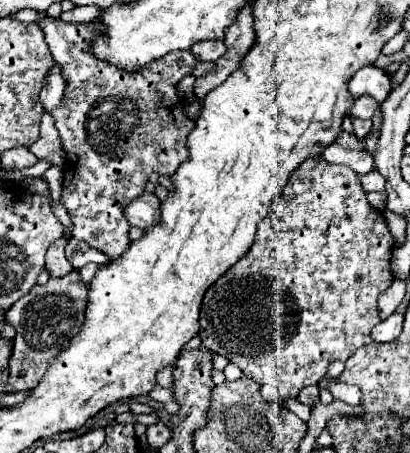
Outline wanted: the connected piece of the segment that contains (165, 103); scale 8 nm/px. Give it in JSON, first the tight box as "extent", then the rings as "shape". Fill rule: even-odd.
{"extent":[39,16,201,260],"shape":[[[45,16],[39,20],[39,26],[43,28],[45,42],[49,44],[49,50],[53,54],[55,62],[61,66],[61,74],[67,84],[65,96],[63,96],[63,106],[53,112],[53,118],[55,118],[55,128],[63,142],[63,150],[67,154],[61,200],[73,218],[71,234],[77,240],[87,242],[89,246],[105,252],[111,260],[115,260],[131,244],[131,238],[129,238],[131,224],[127,224],[127,218],[123,214],[125,206],[133,198],[137,198],[145,192],[145,184],[149,182],[149,176],[153,172],[163,174],[163,176],[173,176],[177,172],[179,164],[185,162],[189,156],[187,136],[195,128],[195,120],[191,120],[185,114],[185,106],[181,102],[177,84],[181,78],[193,74],[195,66],[201,60],[195,58],[189,50],[181,50],[181,52],[171,52],[165,58],[151,62],[149,68],[129,74],[113,64],[97,60],[89,52],[89,42],[93,38],[91,34],[97,28],[93,22],[67,24],[63,20]],[[119,107],[121,107],[121,116],[115,116],[113,111]]]}

